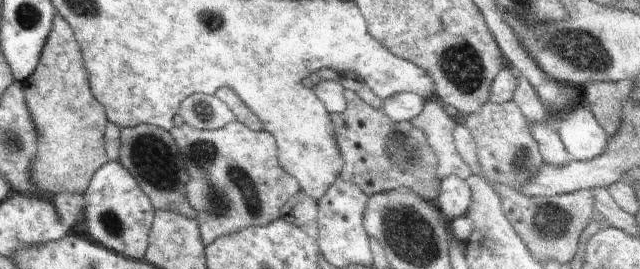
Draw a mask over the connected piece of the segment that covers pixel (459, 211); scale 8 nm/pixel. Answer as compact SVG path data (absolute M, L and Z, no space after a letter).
M451 175L440 182L439 198L435 205L449 222L459 216L466 216L467 209L472 201L471 189L461 178Z

